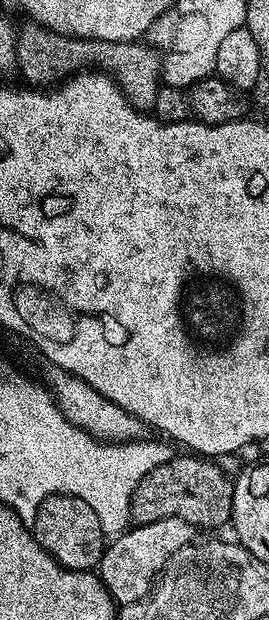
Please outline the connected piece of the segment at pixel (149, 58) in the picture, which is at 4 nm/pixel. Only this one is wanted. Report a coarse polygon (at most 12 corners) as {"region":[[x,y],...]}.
{"region":[[24,23],[18,73],[52,87],[99,71],[152,111],[162,54],[150,43],[86,39]]}

